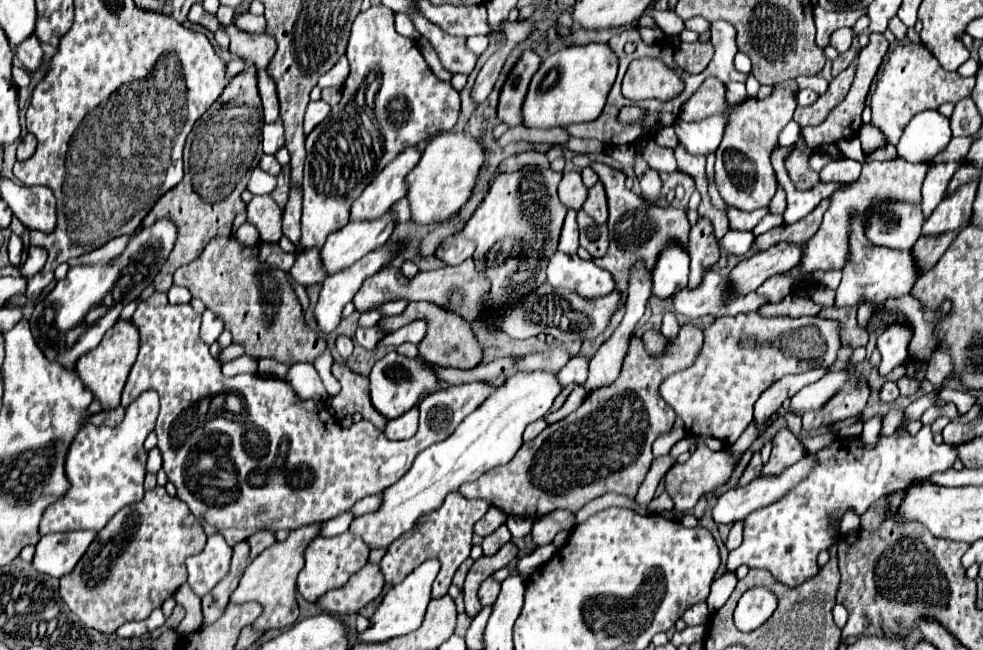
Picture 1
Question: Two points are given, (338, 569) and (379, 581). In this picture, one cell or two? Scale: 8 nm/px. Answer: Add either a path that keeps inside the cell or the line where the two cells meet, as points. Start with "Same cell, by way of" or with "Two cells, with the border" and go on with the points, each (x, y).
Two cells, with the border (315, 604), (327, 592), (344, 586), (355, 572), (364, 568), (368, 563)

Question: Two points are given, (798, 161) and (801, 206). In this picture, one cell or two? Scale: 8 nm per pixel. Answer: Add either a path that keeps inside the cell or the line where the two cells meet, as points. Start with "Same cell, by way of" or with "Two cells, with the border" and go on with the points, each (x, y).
Two cells, with the border (789, 148), (790, 153), (788, 153), (784, 165), (796, 189), (805, 191), (820, 183)

